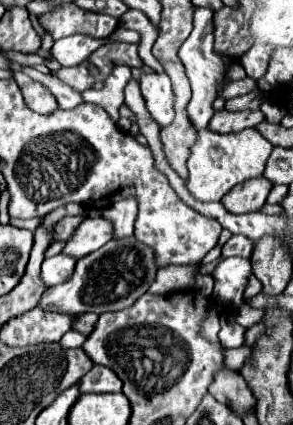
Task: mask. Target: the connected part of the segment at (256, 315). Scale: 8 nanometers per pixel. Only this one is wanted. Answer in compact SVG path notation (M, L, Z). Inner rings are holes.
M246 303L240 305L238 309L238 315L236 315L236 321L244 327L244 329L250 329L252 325L256 325L256 321L262 317L262 309L252 309L248 307Z

